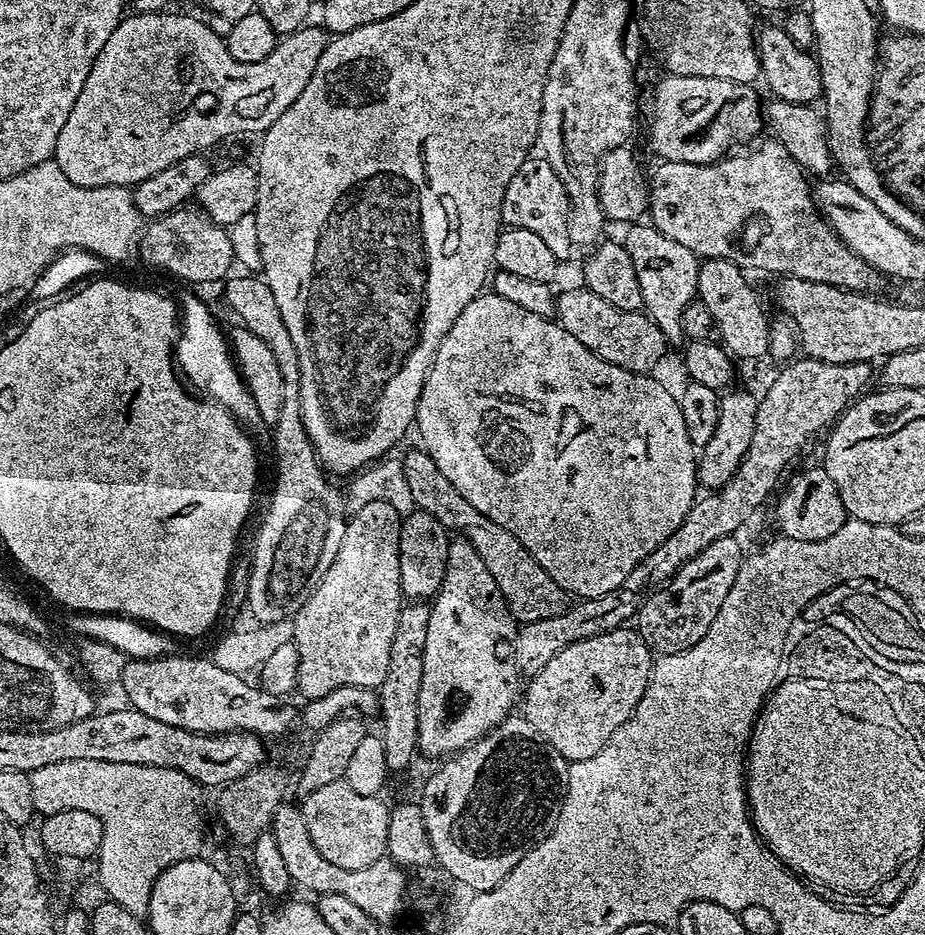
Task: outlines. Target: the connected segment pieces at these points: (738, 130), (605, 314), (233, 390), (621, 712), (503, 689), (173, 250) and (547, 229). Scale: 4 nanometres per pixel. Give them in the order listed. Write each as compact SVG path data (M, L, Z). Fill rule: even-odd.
M664 74L661 77L652 92L652 101L648 104L648 144L660 155L661 161L713 164L714 161L722 160L725 156L751 145L761 135L759 132L765 131L766 112L752 84L701 76Z
M577 286L569 292L564 292L555 297L554 319L561 324L586 350L598 354L606 362L614 366L622 366L631 372L648 374L652 367L664 356L666 341L662 330L643 311L627 312L612 308L610 302L598 298L589 288Z
M184 290L178 299L178 335L174 345L174 360L179 371L186 377L187 383L197 393L225 408L237 424L243 426L249 433L265 431L262 414L258 414L258 406L254 406L254 398L249 394L248 387L236 368L229 341L220 333L212 312L195 296L195 291Z
M628 626L586 638L582 642L574 642L574 646L558 650L558 654L554 654L554 658L550 658L550 662L546 662L546 666L542 666L542 670L535 672L527 681L522 719L564 762L594 758L594 754L598 754L606 742L610 742L610 734L614 734L614 730L618 730L618 726L622 726L622 722L634 714L634 706L638 706L648 685L653 659L652 649L646 646L639 632Z
M453 539L446 554L442 586L430 600L430 622L426 626L426 650L422 658L416 714L416 747L421 753L447 758L508 719L513 711L512 695L516 692L508 663L514 660L514 637L517 632L510 610L500 596L498 582L494 582L490 570L486 570L486 564L478 558L478 552L467 540Z
M181 206L151 221L143 229L138 240L138 256L148 264L185 280L185 285L212 284L223 281L229 275L232 264L232 240L221 225L212 221L207 214L196 206Z
M542 158L524 160L522 166L514 170L514 178L510 178L506 194L502 194L500 218L509 228L525 228L538 234L538 238L550 246L557 261L564 262L568 251L573 251L574 246L568 237L568 198L558 174L554 174L552 167Z

